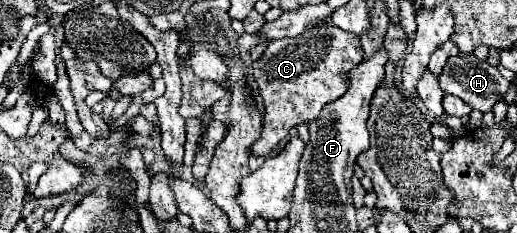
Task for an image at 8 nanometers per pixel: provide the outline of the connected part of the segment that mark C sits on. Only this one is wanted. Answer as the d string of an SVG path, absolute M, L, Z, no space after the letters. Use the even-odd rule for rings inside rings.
M330 23L308 27L294 39L272 41L260 55L260 59L252 63L252 77L258 85L266 115L262 135L250 147L250 153L256 157L264 157L290 133L292 127L314 121L326 103L346 93L348 81L344 79L344 75L362 59L364 51L360 45L360 37L346 33Z

